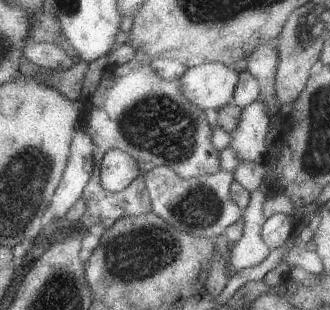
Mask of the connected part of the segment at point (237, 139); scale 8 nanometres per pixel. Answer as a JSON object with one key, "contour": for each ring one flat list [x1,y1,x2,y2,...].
{"contour":[[258,99,242,109,236,130,229,133,231,141,228,144,236,151,239,162,266,163,265,137,269,130,269,120,266,105]]}

